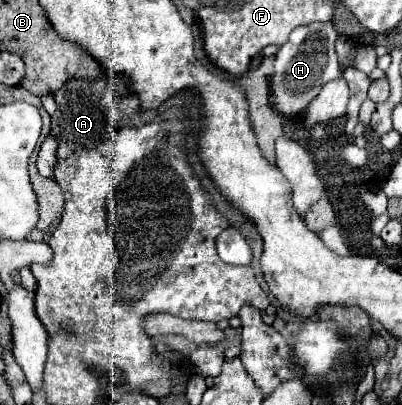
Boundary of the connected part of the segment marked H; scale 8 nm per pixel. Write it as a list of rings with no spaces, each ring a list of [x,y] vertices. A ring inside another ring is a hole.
[[[311,22],[305,26],[299,26],[291,32],[287,44],[283,44],[275,56],[275,74],[271,78],[271,102],[281,114],[297,114],[307,108],[307,104],[319,94],[321,86],[329,80],[335,80],[339,72],[335,42],[339,38],[339,32],[329,22]]]

